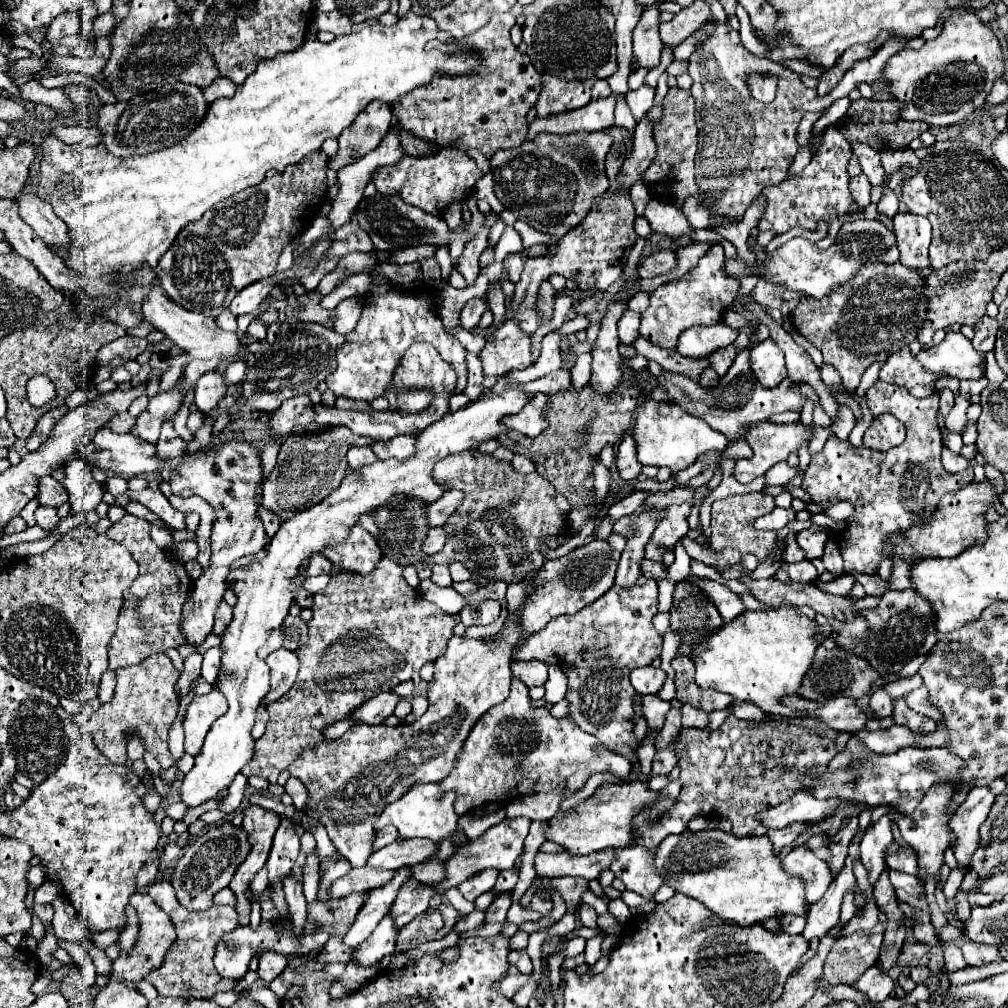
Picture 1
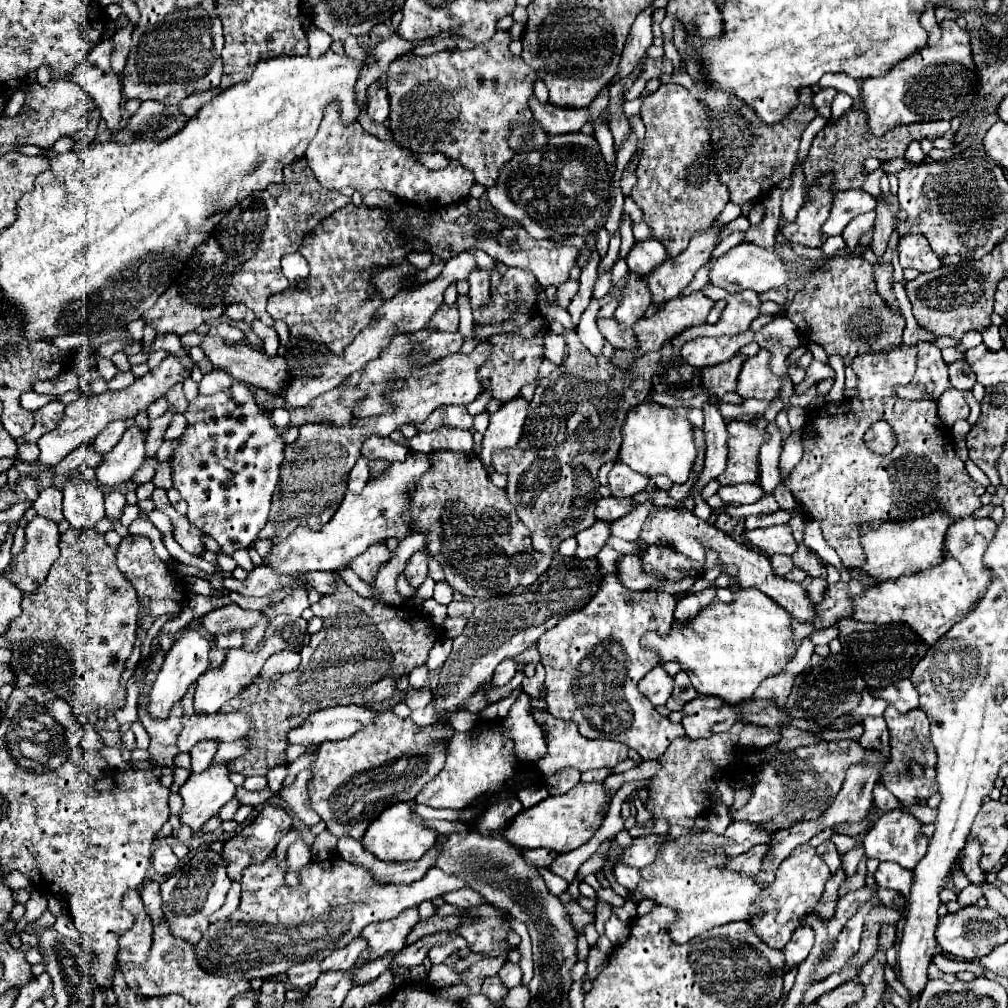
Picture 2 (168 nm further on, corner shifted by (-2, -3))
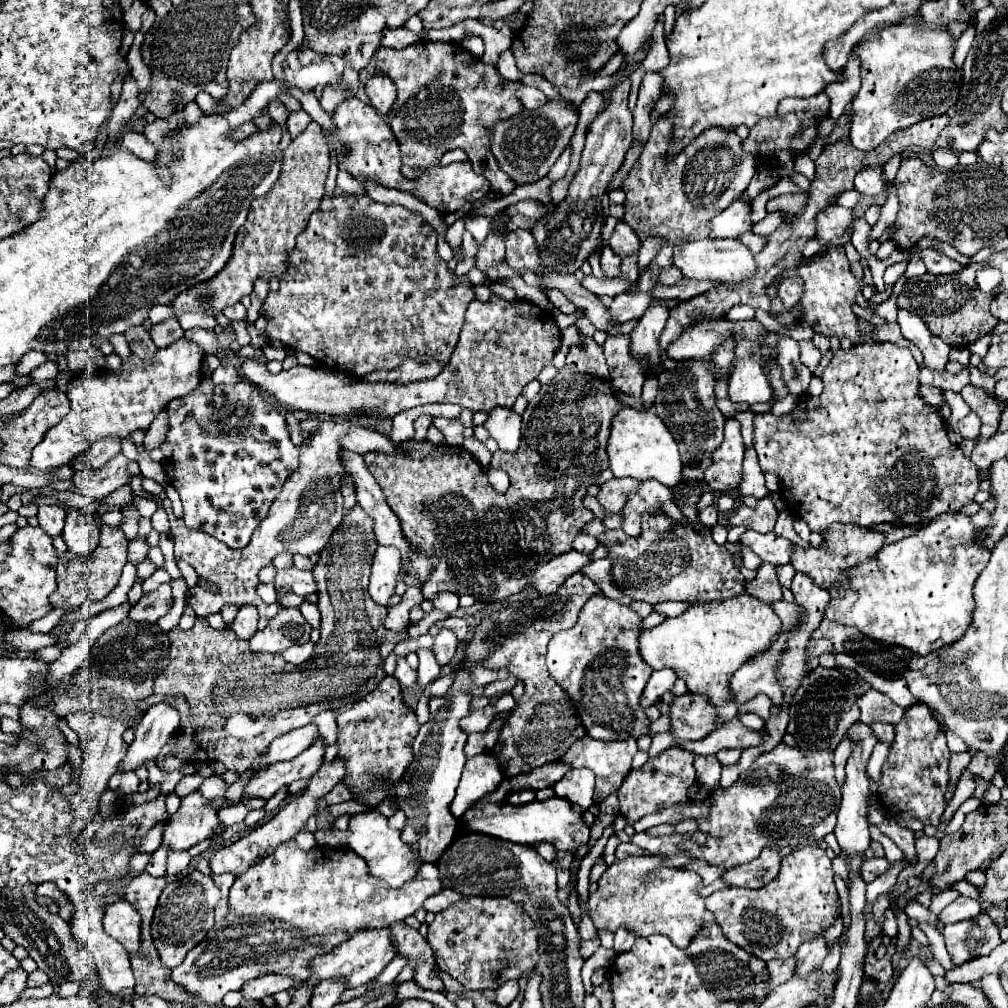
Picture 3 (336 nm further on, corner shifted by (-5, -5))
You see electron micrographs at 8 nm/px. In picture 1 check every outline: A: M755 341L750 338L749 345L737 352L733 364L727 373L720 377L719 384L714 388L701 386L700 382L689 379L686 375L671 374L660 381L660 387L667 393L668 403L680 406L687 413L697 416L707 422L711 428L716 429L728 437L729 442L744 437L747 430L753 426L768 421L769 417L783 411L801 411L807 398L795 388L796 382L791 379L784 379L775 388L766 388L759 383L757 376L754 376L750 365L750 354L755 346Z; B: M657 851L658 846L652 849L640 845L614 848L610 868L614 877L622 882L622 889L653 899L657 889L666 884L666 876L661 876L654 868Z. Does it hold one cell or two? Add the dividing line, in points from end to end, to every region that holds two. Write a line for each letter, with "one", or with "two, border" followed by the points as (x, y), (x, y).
A: one
B: one

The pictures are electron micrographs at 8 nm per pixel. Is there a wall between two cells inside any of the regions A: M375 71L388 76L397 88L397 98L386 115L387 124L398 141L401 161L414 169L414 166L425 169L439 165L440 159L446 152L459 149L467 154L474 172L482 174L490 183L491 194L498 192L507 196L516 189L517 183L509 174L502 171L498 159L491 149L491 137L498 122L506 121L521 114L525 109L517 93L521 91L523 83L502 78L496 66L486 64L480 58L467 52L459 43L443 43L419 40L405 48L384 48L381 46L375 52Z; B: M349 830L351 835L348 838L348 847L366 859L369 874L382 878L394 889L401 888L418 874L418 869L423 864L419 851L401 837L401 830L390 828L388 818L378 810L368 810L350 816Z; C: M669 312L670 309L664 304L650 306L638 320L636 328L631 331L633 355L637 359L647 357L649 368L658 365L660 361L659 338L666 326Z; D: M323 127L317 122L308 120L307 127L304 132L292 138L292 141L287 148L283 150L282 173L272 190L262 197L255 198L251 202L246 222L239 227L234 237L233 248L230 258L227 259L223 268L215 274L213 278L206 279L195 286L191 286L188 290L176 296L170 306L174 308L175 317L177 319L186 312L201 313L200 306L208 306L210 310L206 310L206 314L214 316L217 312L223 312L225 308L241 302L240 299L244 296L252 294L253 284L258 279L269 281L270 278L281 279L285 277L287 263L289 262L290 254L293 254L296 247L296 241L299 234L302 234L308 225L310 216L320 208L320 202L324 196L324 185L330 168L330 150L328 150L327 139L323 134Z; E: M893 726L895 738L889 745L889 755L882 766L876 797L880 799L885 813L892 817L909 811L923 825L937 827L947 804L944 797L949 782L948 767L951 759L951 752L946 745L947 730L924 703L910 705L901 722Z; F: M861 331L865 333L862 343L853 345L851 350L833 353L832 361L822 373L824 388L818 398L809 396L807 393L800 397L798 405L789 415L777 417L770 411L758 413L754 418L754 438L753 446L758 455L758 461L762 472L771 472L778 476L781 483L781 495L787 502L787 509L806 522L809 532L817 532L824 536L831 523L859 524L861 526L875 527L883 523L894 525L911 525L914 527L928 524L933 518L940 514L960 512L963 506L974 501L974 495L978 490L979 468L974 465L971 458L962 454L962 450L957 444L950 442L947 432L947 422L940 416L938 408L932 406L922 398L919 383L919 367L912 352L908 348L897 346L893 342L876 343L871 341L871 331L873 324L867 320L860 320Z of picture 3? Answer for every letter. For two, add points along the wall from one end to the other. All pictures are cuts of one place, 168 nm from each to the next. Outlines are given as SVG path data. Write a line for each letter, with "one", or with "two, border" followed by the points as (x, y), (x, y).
A: one
B: one
C: one
D: one
E: one
F: one

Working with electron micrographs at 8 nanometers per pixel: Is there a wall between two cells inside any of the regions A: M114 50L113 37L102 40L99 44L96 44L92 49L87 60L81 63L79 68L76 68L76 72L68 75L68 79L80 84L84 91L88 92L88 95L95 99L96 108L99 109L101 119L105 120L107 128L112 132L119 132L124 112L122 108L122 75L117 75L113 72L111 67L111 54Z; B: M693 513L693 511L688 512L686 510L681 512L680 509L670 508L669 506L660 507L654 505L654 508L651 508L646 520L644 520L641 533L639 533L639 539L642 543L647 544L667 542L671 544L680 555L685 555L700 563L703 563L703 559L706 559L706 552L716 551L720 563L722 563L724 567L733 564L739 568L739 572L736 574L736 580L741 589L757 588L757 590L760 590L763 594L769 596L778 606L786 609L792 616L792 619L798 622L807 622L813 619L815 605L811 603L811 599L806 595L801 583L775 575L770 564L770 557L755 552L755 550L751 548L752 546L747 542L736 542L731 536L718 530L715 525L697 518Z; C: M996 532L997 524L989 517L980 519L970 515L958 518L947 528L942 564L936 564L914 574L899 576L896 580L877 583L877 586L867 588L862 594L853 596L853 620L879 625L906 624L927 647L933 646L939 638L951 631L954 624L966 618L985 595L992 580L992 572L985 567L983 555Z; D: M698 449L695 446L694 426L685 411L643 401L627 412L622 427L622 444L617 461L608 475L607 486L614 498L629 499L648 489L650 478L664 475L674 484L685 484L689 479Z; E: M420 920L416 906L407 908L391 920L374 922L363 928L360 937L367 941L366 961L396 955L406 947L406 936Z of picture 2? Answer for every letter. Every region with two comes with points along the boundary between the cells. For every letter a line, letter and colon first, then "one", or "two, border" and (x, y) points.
A: one
B: one
C: one
D: two, border (617, 461), (625, 463), (649, 478)
E: one

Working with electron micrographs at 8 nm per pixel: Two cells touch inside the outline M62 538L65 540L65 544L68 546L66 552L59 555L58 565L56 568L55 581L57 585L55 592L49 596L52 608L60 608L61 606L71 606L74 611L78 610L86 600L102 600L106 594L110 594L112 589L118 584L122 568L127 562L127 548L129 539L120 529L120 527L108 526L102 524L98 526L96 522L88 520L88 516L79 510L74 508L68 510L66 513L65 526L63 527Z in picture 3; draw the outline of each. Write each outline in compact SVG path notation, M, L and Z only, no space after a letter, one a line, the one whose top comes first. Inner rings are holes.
M68 510L62 532L68 551L82 556L92 555L99 544L100 534L101 526L88 520L88 516L82 510Z
M102 524L99 544L92 555L82 556L70 551L60 554L55 576L57 585L55 592L49 596L52 608L71 606L75 611L86 600L94 602L94 600L102 600L106 594L110 594L118 584L122 568L127 562L128 541L130 540L126 538L120 527Z

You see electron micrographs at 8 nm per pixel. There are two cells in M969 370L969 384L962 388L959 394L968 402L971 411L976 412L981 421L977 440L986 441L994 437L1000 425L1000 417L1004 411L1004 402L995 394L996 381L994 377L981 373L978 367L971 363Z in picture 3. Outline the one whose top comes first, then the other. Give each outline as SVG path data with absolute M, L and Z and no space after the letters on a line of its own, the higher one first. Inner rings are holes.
M971 363L967 366L967 369L969 370L970 384L973 386L978 386L979 388L984 388L984 390L986 390L990 396L996 396L996 381L994 377L987 376L986 373L981 373L978 367L973 366Z
M968 384L959 393L968 402L971 411L976 412L981 421L977 440L986 441L994 437L1000 425L1000 417L1004 411L1004 402L998 396L990 396L984 388Z

